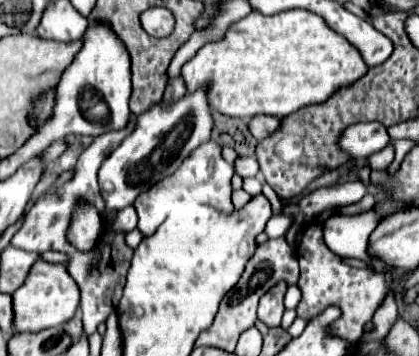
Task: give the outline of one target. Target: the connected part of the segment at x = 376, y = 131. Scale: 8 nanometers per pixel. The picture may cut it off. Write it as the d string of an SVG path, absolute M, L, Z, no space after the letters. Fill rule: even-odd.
M379 121L349 125L339 135L339 149L343 153L349 153L353 161L365 159L377 151L381 151L389 143L389 135L385 133L385 127Z

